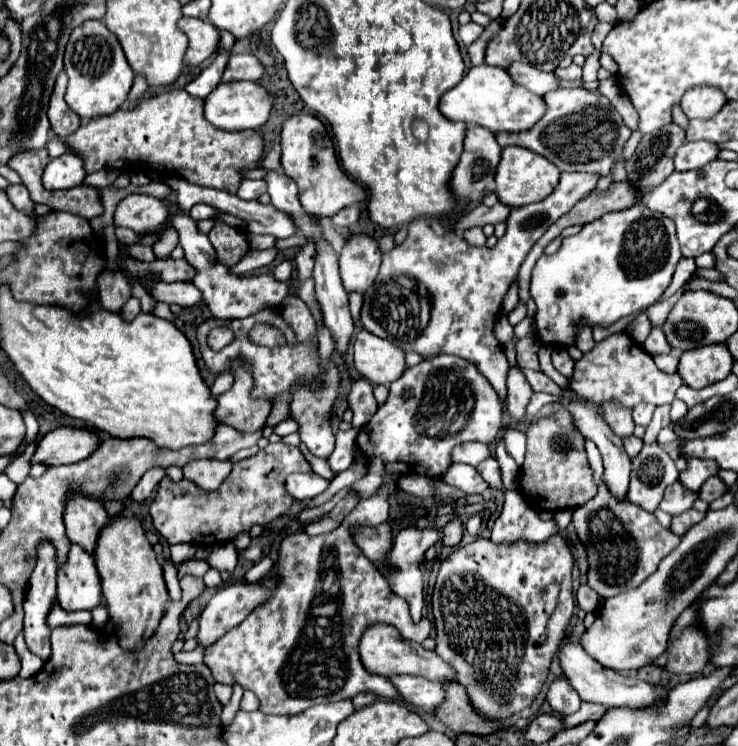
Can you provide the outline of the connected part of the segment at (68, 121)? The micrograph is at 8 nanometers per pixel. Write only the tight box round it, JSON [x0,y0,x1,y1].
[49,72,81,138]

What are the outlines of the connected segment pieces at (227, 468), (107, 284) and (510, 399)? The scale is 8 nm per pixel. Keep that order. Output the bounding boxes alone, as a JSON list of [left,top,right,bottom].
[[183,460,233,492],[97,270,131,312],[507,366,533,426]]

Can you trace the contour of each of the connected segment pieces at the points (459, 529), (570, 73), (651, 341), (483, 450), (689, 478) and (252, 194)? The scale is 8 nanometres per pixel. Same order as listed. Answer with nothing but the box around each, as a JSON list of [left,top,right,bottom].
[[441,518,463,548],[555,64,581,80],[645,328,671,356],[453,442,491,466],[679,458,719,492],[237,180,267,200]]

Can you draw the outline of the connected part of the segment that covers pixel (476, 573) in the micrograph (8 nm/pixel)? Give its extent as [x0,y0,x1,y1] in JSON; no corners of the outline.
[431,536,575,720]

